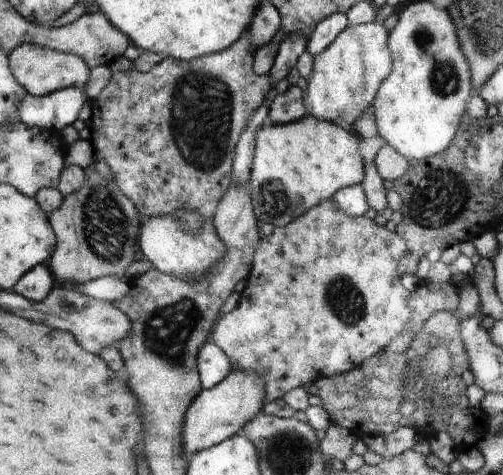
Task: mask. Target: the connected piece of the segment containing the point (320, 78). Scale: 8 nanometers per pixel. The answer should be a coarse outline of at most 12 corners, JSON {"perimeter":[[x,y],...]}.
{"perimeter":[[348,25],[314,57],[307,115],[355,124],[393,60],[388,31]]}

